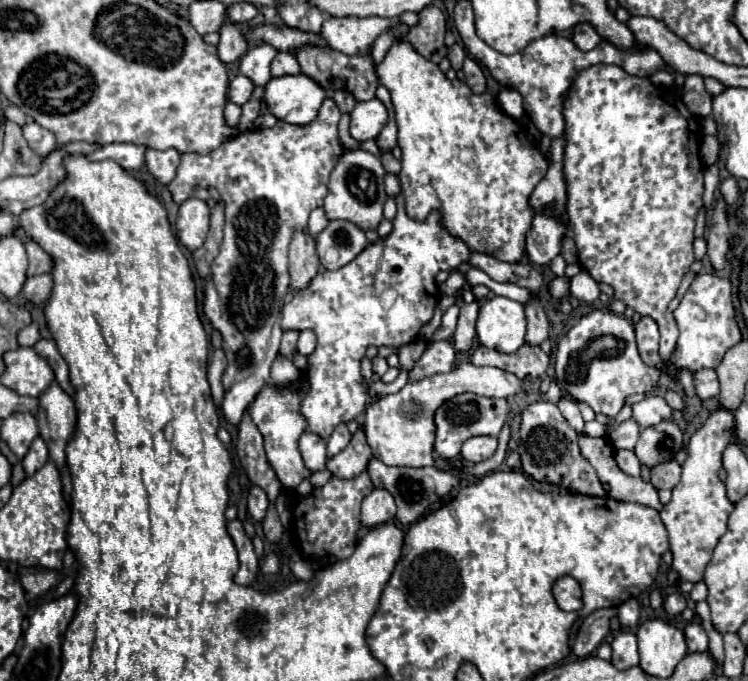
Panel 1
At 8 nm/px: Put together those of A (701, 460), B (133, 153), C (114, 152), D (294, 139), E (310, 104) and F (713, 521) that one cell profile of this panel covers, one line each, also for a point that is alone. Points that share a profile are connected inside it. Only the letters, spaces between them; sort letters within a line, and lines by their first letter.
A F
B C
D
E

